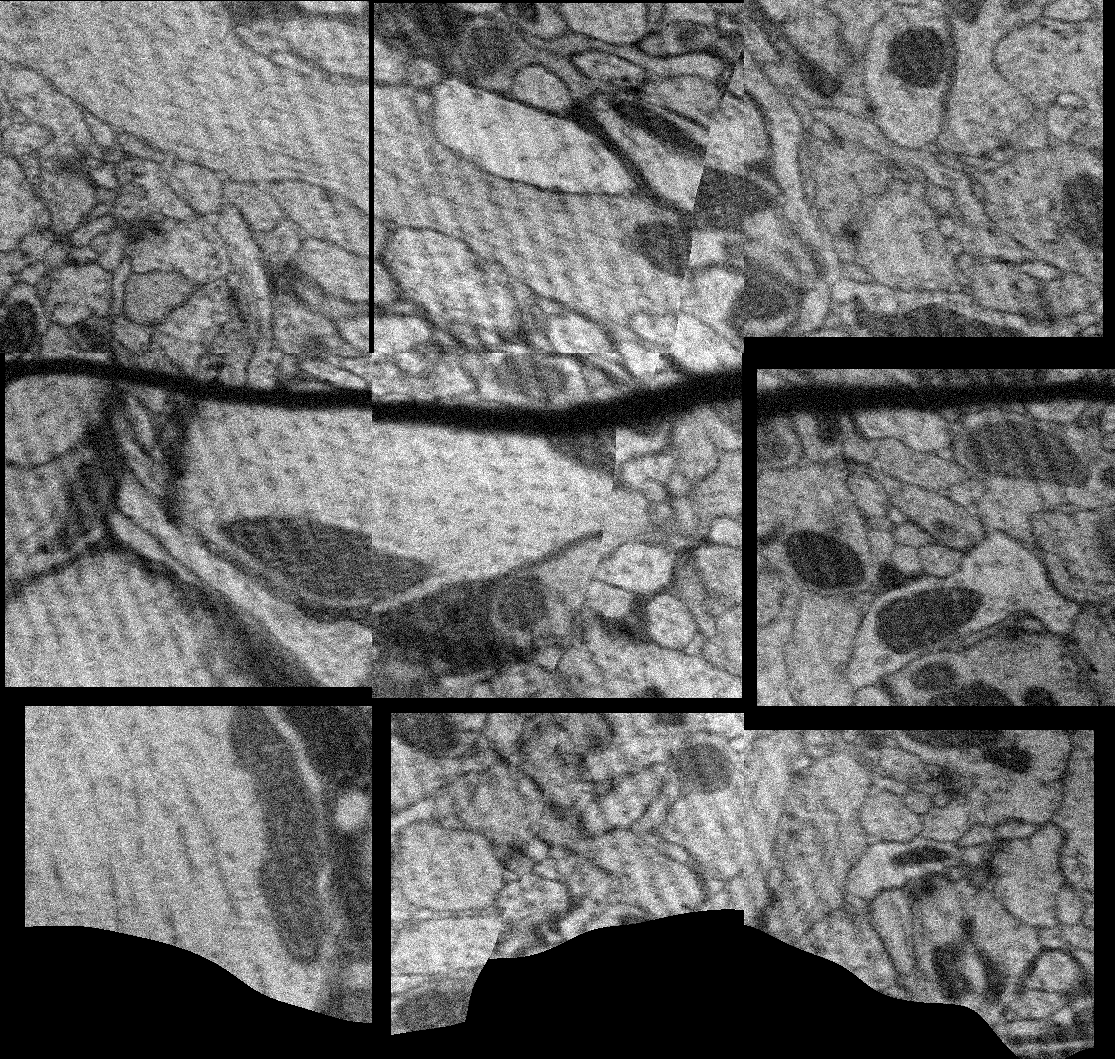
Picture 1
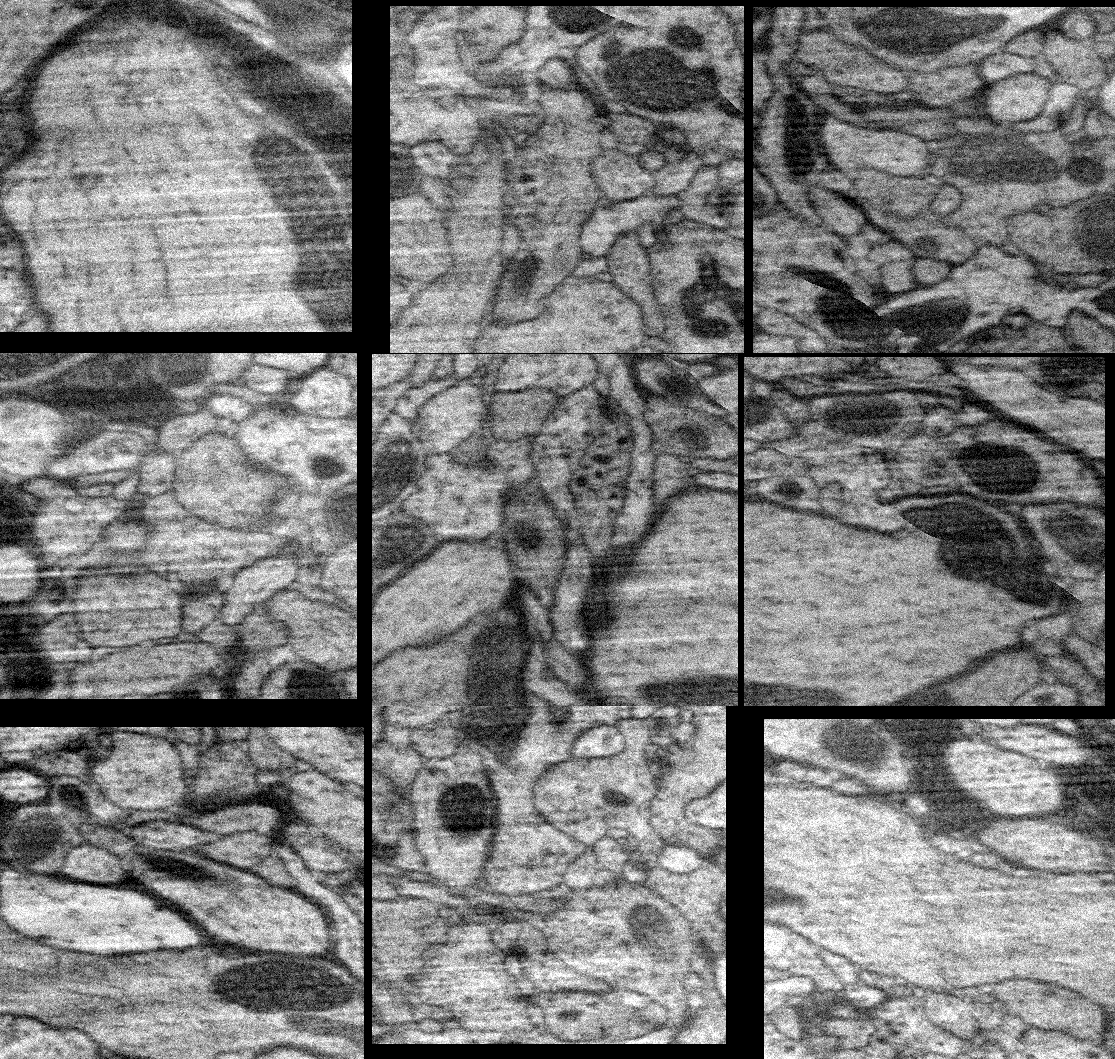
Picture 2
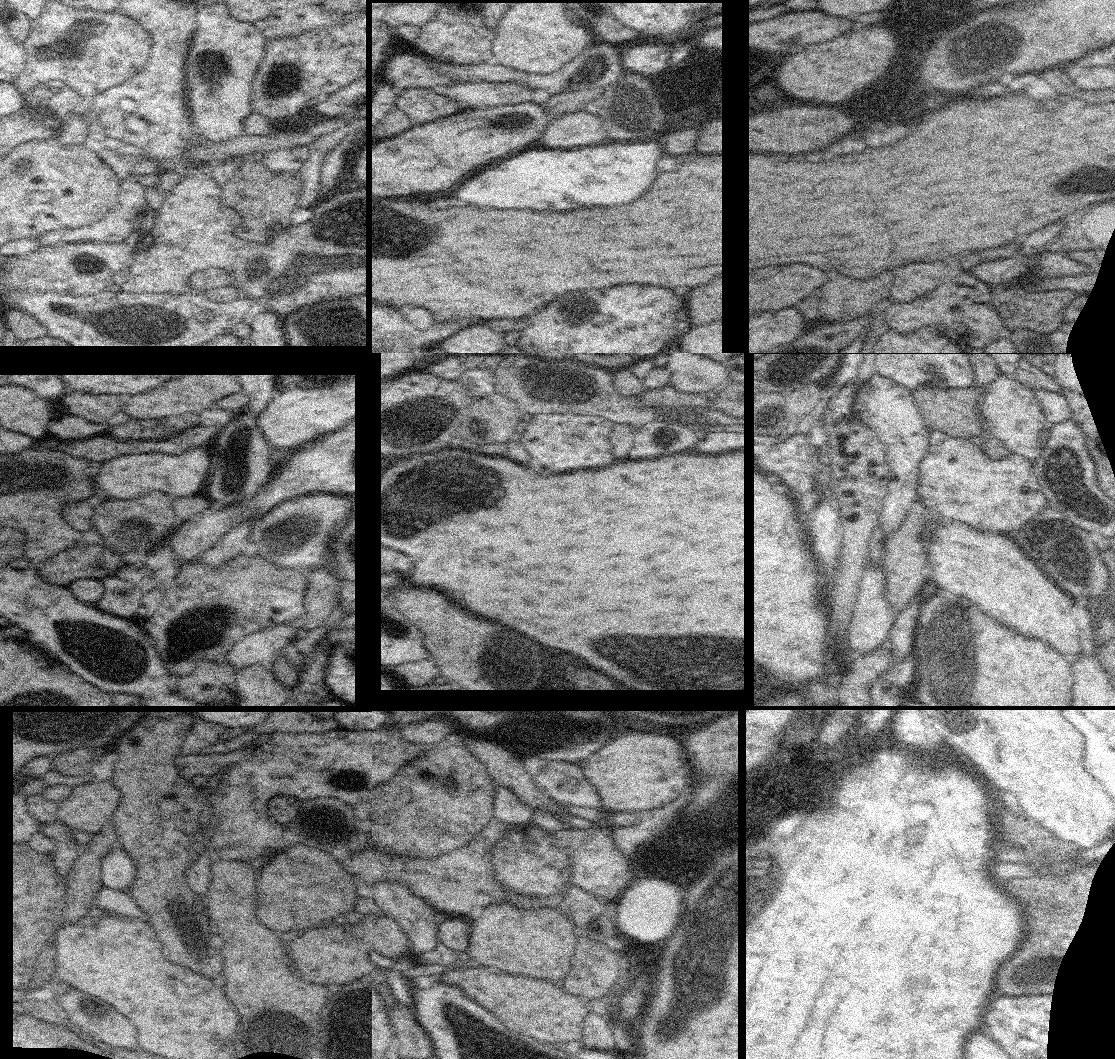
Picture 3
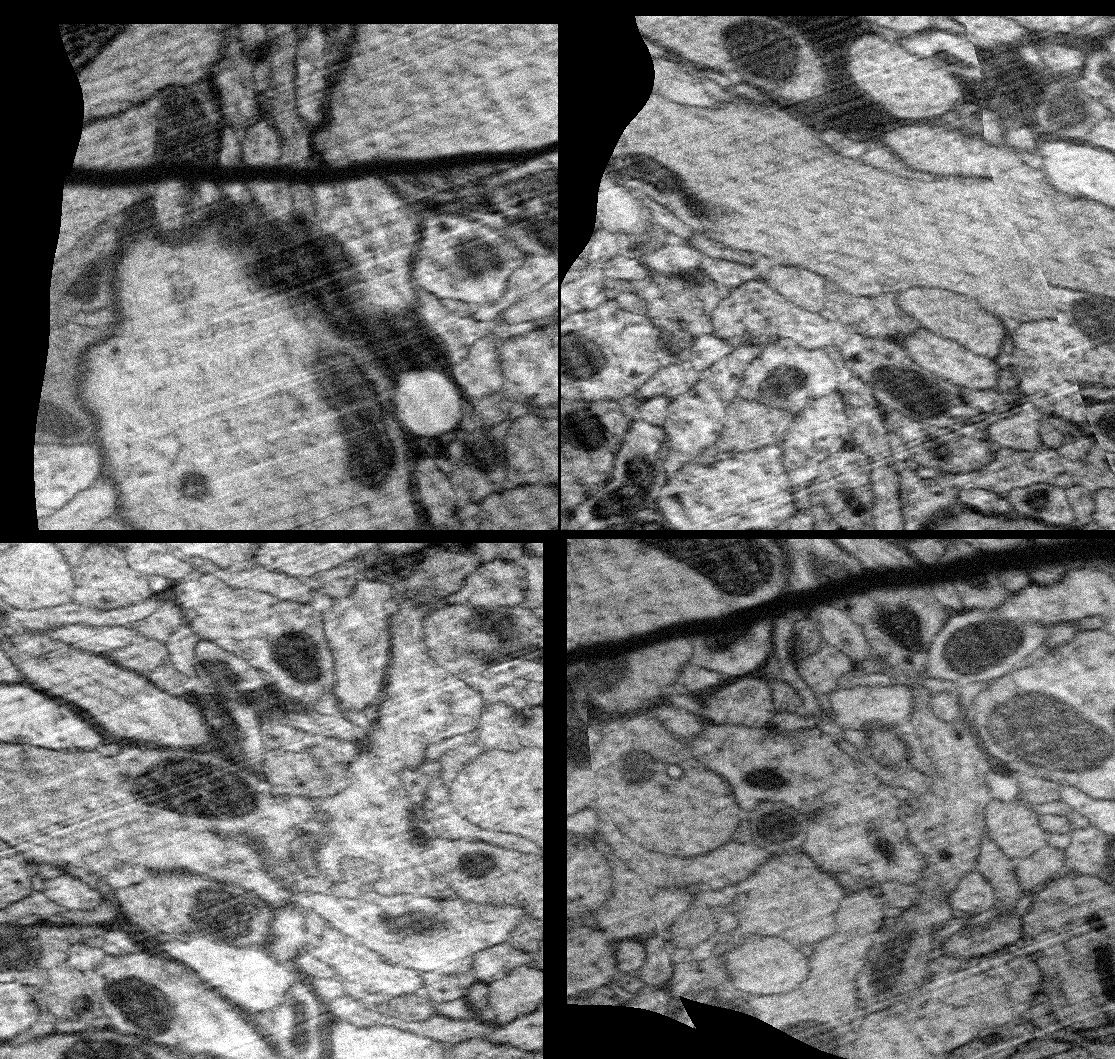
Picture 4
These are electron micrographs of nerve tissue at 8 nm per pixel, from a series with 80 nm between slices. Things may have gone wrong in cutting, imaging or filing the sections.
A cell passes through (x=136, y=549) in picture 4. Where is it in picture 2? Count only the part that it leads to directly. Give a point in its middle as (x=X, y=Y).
(x=268, y=756)

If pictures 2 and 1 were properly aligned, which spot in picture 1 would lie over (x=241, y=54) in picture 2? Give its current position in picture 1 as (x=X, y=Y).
(x=214, y=621)

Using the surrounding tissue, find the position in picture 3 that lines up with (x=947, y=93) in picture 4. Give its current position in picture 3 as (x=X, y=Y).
(x=788, y=71)

